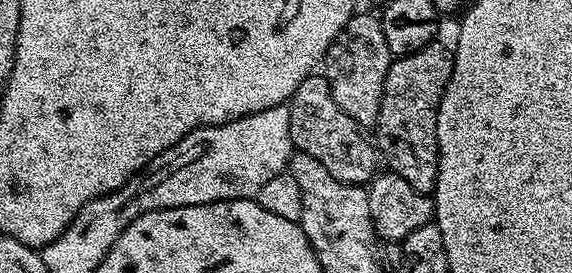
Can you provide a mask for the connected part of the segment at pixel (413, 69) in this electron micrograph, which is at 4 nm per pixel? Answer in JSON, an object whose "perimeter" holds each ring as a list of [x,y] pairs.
{"perimeter":[[[432,42],[413,54],[392,59],[385,74],[377,125],[377,148],[382,159],[387,159],[386,167],[405,178],[413,190],[428,194],[434,193],[439,173],[437,114],[455,65],[452,49],[439,43]]]}

